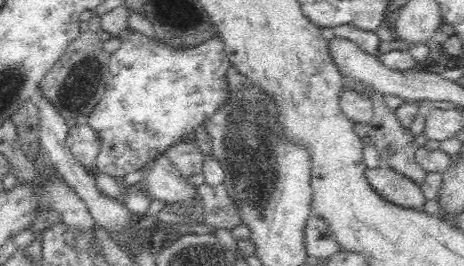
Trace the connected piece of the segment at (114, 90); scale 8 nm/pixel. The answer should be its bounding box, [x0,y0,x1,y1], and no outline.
[89,30,231,176]

